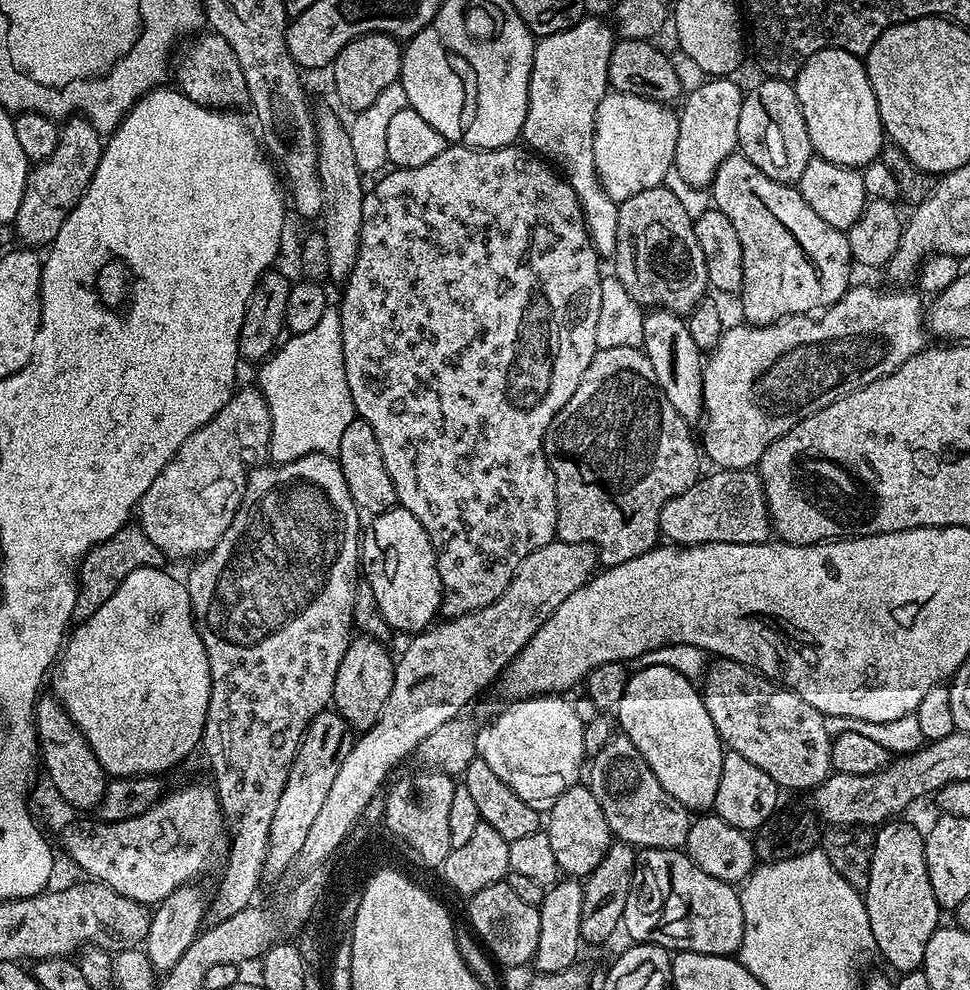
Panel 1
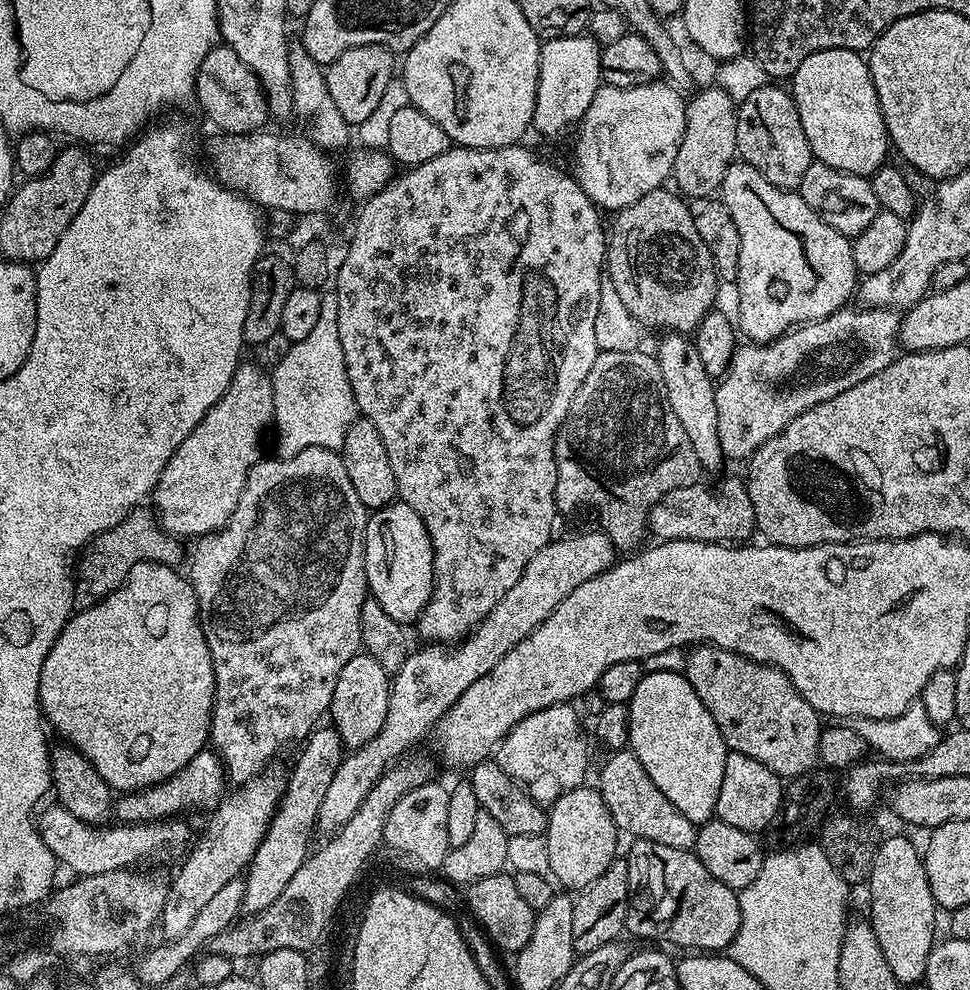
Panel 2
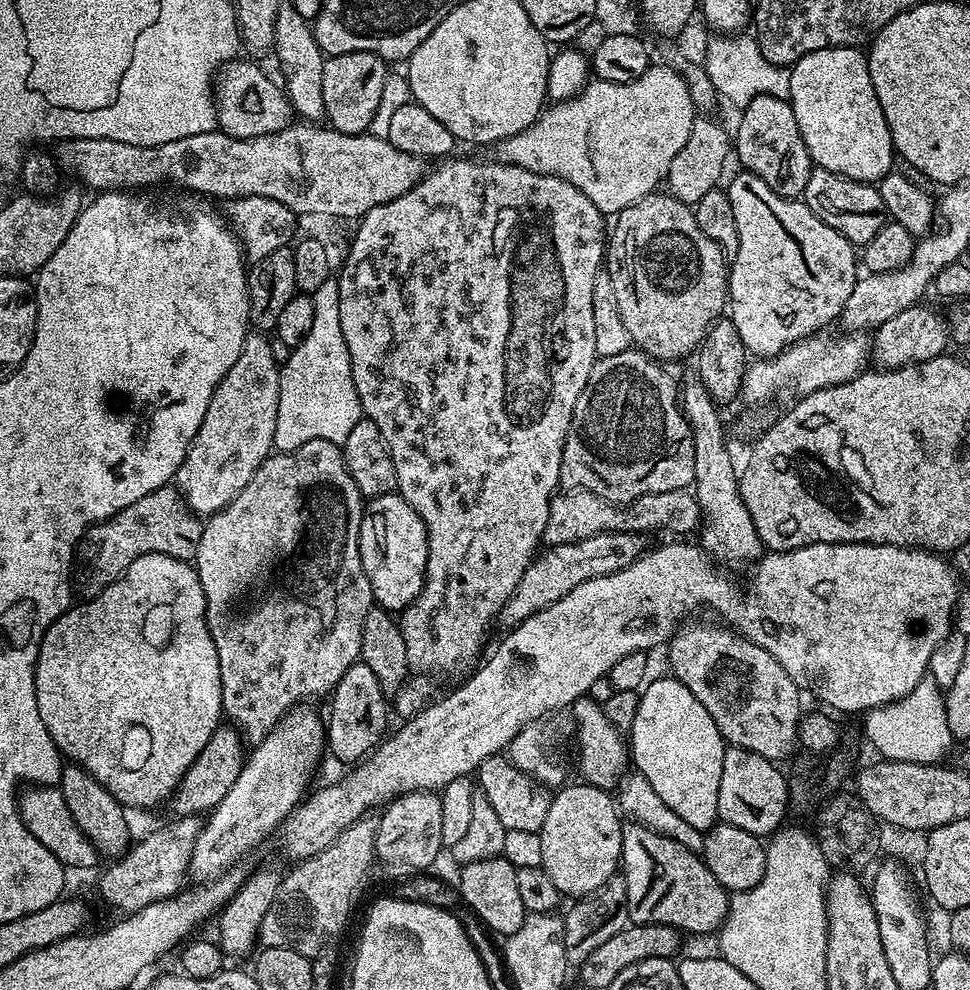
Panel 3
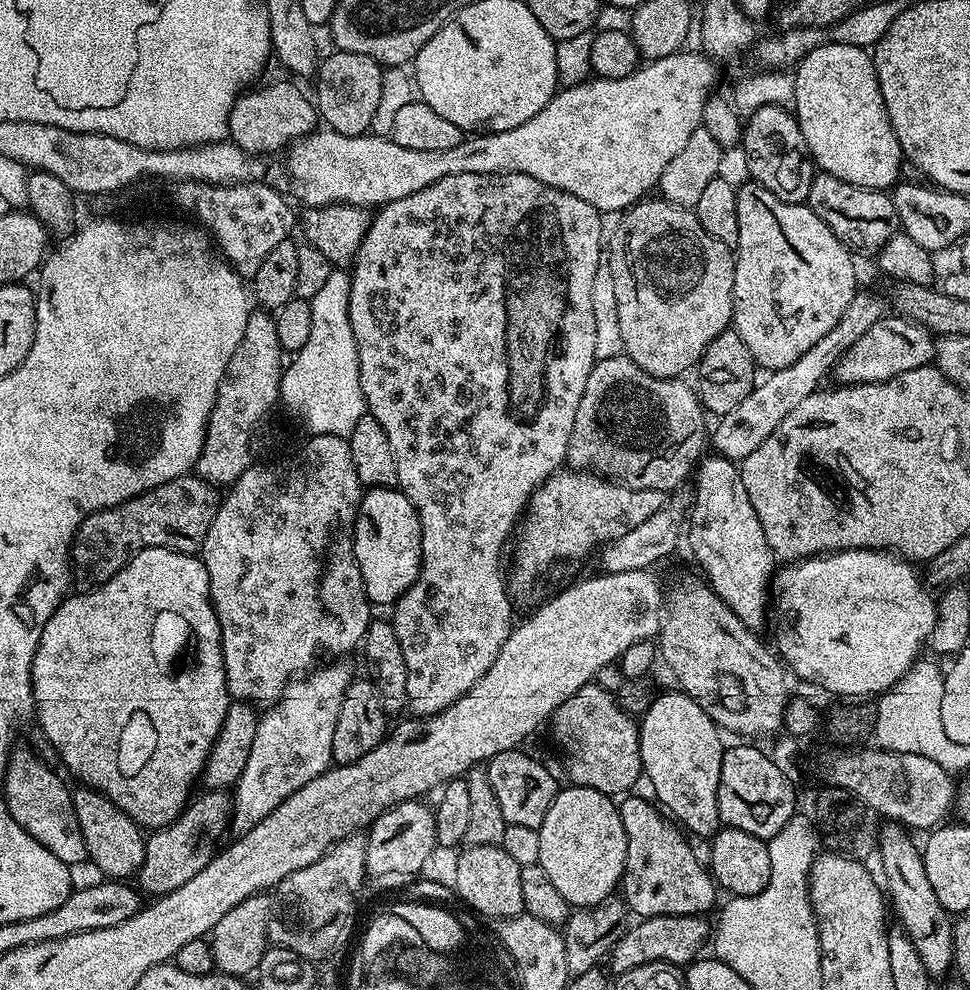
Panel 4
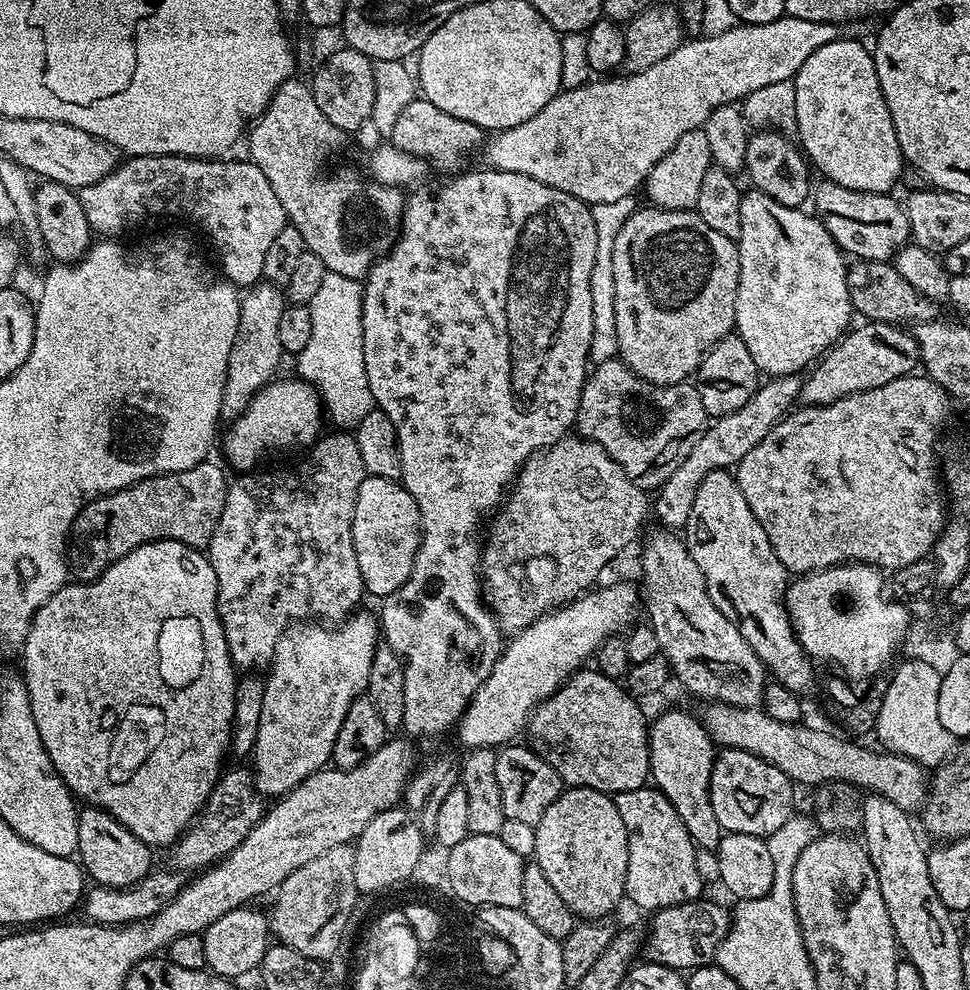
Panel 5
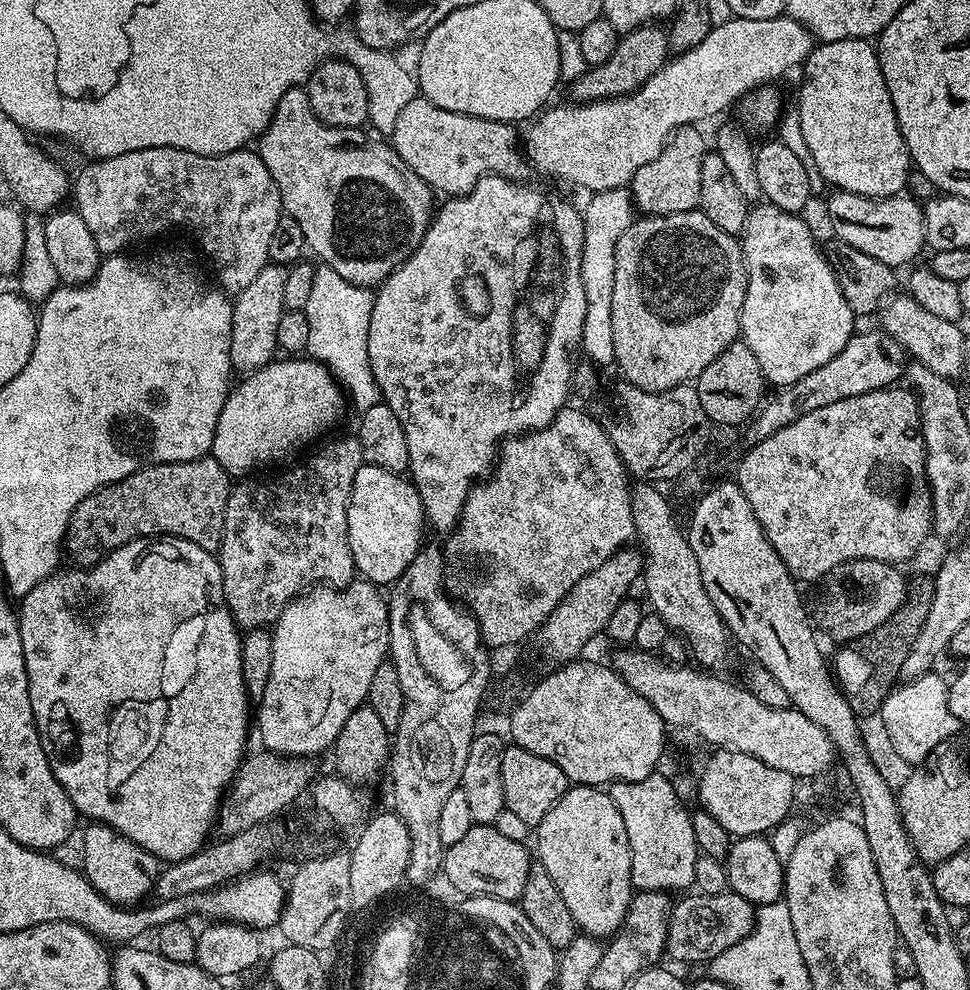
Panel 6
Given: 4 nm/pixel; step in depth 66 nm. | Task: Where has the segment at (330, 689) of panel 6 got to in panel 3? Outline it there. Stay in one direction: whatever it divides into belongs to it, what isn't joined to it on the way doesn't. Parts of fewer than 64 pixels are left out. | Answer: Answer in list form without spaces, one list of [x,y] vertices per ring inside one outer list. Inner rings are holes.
[[[312,706],[291,708],[266,734],[261,744],[247,753],[238,782],[230,786],[226,798],[207,813],[194,854],[188,867],[188,876],[196,882],[213,880],[229,868],[239,865],[240,859],[251,848],[259,846],[268,835],[275,833],[287,816],[300,803],[306,789],[303,784],[312,776],[320,755],[326,752],[326,724]]]

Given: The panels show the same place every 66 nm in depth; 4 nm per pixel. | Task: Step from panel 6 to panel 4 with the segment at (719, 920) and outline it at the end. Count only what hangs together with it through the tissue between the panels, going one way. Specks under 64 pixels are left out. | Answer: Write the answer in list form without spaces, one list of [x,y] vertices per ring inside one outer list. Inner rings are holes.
[[[704,916],[643,917],[636,922],[640,924],[634,925],[633,923],[612,947],[606,964],[609,964],[616,974],[623,974],[632,968],[657,962],[673,966],[687,966],[703,953],[700,951],[709,943],[710,924],[706,921]]]

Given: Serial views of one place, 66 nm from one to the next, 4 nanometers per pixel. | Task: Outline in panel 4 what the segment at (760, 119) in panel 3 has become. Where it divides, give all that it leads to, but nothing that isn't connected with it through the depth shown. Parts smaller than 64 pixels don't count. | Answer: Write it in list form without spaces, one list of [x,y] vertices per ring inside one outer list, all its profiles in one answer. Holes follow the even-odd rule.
[[[764,105],[747,117],[743,125],[743,146],[744,164],[763,191],[774,194],[774,198],[782,198],[782,202],[804,204],[807,201],[814,175],[814,161],[808,153],[808,143],[806,138],[802,138],[796,117],[789,109]]]

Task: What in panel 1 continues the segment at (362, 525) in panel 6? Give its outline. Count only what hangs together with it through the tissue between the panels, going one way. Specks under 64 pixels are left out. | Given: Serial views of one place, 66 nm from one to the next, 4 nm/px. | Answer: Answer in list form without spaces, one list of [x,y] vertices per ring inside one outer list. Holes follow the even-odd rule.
[[[397,506],[367,521],[360,541],[360,562],[363,579],[368,580],[370,590],[374,590],[374,602],[378,602],[382,618],[386,618],[386,622],[397,633],[422,632],[437,619],[442,589],[436,565],[436,547],[430,542],[426,530],[422,530],[422,522],[418,522],[410,510]]]

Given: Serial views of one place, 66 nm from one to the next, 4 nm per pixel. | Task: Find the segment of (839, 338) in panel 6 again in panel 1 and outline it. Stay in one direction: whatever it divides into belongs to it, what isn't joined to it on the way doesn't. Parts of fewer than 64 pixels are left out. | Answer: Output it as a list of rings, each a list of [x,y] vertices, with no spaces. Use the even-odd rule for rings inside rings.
[[[733,154],[718,166],[710,200],[734,222],[738,242],[742,242],[744,281],[738,299],[747,323],[772,324],[784,316],[812,314],[829,308],[848,291],[854,261],[847,235],[830,222],[822,222],[806,206],[799,187],[766,178],[754,162]]]

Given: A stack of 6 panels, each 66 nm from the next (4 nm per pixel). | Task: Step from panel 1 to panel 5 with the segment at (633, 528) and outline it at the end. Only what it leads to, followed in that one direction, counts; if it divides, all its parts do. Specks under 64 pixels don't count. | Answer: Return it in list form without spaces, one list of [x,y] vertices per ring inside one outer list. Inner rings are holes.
[[[617,358],[595,365],[589,371],[580,395],[575,427],[583,439],[601,444],[606,454],[622,466],[625,474],[639,488],[656,490],[666,482],[666,478],[670,478],[670,474],[674,474],[674,470],[678,470],[678,466],[682,466],[682,462],[686,462],[686,454],[698,446],[698,438],[702,438],[709,423],[708,411],[706,406],[702,406],[695,383],[651,384],[630,371],[624,361]]]

